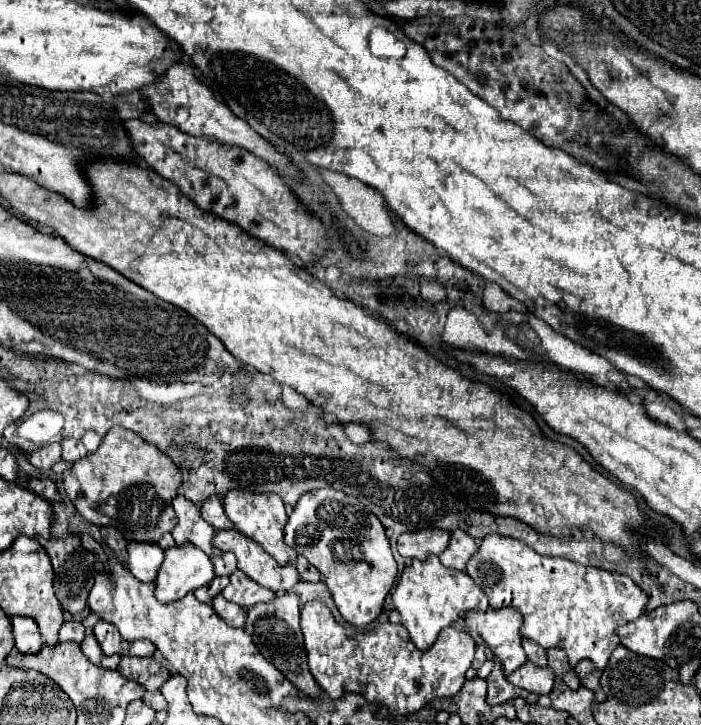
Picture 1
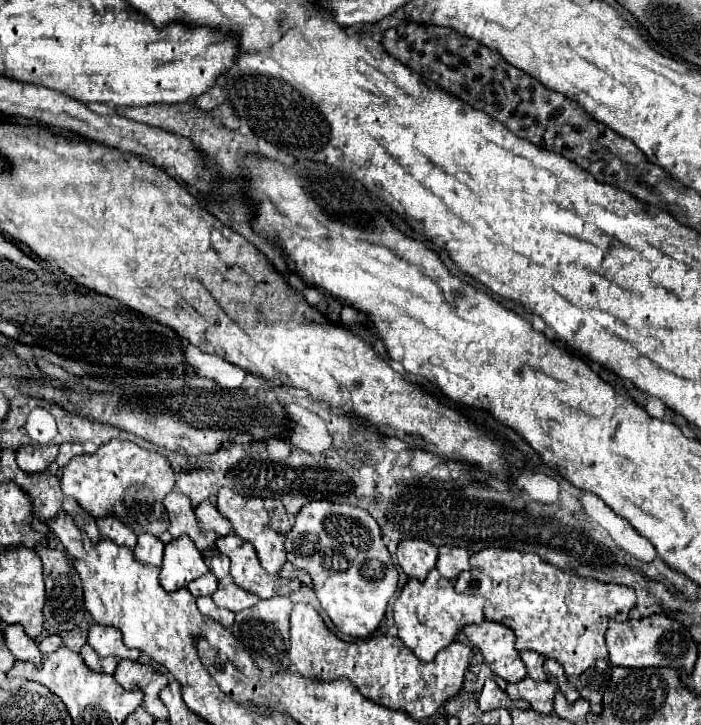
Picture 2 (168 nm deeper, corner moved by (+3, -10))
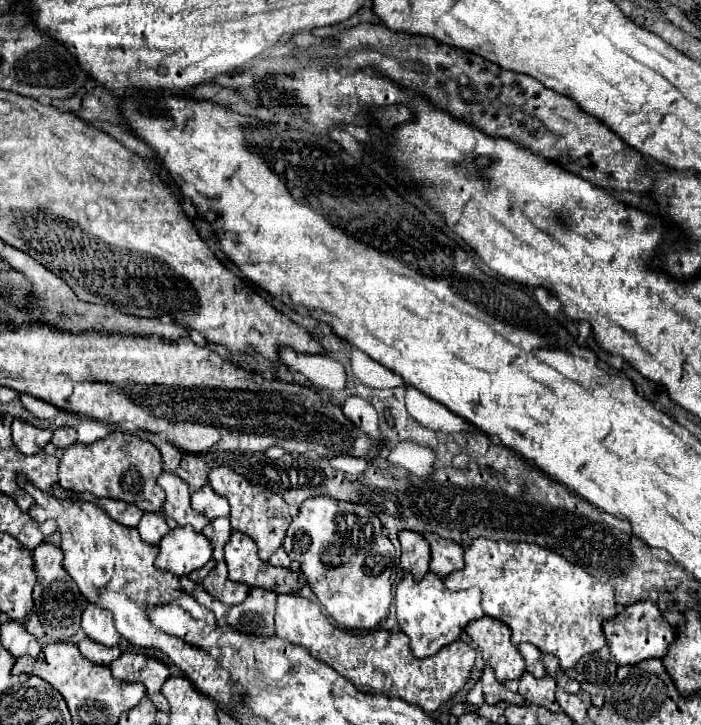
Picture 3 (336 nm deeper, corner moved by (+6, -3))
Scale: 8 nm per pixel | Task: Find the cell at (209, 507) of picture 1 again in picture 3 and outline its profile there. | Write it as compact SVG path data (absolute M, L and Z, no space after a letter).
M203 486L191 494L191 506L195 512L207 516L209 520L215 518L229 518L229 504L223 500L223 496L215 494L209 486Z

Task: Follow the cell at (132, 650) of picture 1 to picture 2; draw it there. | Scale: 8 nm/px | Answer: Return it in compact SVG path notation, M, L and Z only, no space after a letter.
M90 627L88 631L88 645L102 657L110 655L110 649L114 649L114 655L126 657L126 659L138 659L140 651L138 649L128 649L122 645L122 635L114 627Z

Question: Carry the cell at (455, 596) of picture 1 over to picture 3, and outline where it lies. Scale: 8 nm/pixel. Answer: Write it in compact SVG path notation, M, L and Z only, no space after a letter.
M427 572L419 582L415 582L413 576L407 574L395 590L395 608L397 608L397 622L401 630L411 638L409 646L417 658L427 658L439 652L443 646L459 640L461 630L471 620L483 616L479 588L469 588L461 592L447 590L443 578L439 578L435 572Z

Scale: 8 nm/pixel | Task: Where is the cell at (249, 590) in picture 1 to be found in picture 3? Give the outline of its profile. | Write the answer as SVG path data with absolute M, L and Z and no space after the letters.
M219 562L213 568L213 572L209 572L209 576L203 580L203 590L227 606L235 606L235 604L243 602L249 594L247 584L239 584L239 582L229 580L225 562Z

